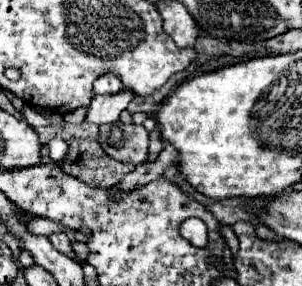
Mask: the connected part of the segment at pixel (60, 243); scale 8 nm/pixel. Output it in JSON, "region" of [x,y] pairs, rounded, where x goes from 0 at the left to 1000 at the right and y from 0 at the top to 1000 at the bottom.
{"region":[[[192,811],[192,818],[166,818],[159,839],[172,846],[172,860],[192,874],[192,881],[232,881],[232,860],[238,846],[212,825],[212,811]]]}

